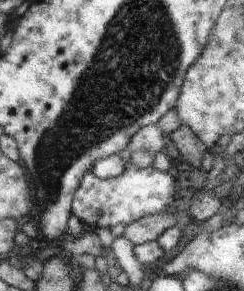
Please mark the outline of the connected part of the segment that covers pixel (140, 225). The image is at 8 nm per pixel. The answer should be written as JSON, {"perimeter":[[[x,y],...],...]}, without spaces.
{"perimeter":[[[175,213],[151,214],[129,224],[124,228],[124,236],[129,238],[134,245],[155,241],[165,230],[177,225]]]}

